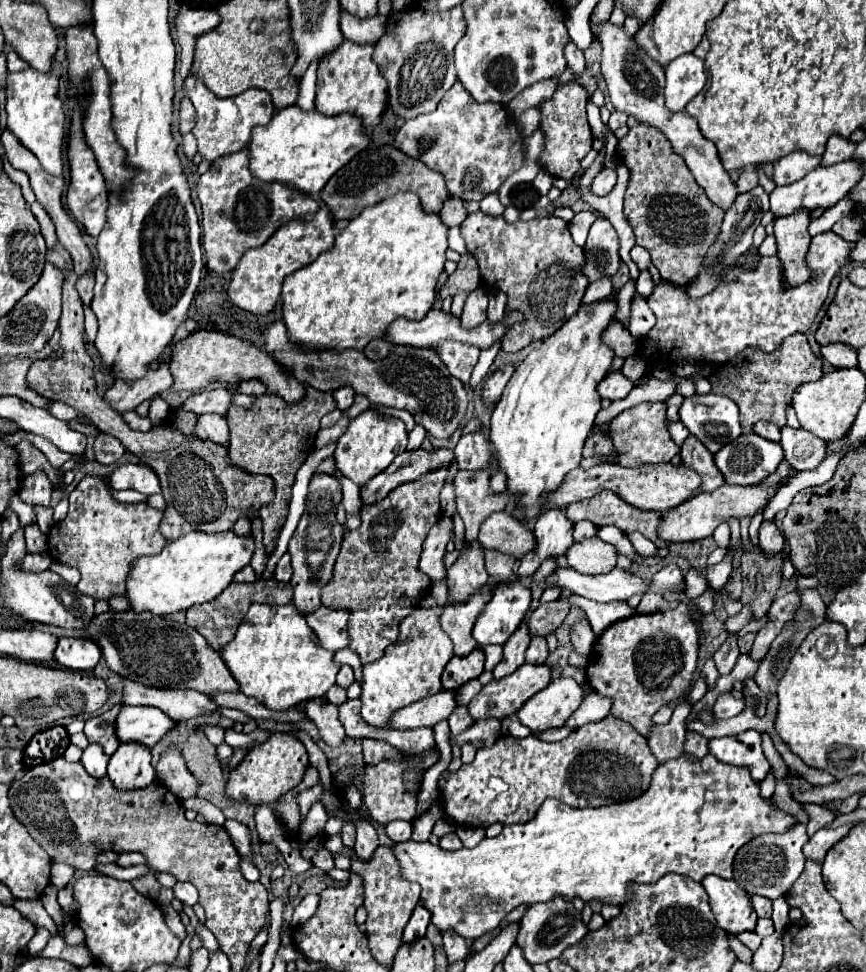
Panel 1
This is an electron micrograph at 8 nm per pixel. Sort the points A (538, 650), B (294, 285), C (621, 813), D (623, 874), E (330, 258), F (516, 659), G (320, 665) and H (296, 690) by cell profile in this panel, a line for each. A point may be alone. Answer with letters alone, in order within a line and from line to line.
A
B E
C D
F
G H

